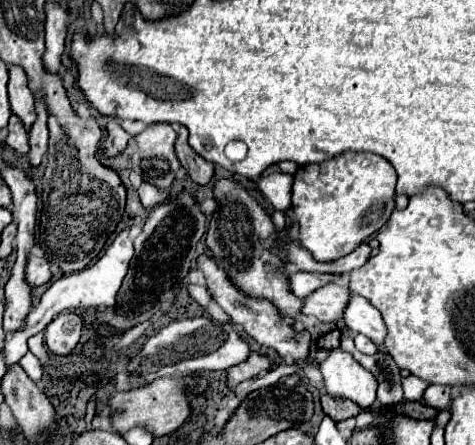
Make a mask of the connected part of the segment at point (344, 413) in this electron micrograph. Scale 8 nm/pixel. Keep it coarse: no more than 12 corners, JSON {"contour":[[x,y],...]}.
{"contour":[[321,395],[321,407],[333,421],[357,417],[363,409],[345,399]]}

